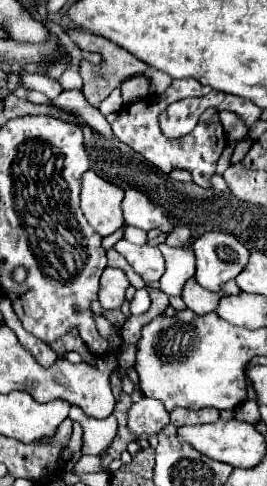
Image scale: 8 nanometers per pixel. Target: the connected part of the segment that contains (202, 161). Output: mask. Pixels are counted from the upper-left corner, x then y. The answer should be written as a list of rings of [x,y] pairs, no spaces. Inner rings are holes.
[[[176,79],[164,91],[164,95],[156,96],[151,103],[147,101],[150,101],[152,97],[146,97],[144,101],[136,101],[132,105],[124,105],[120,109],[118,119],[112,123],[112,131],[122,143],[132,147],[136,153],[146,157],[152,165],[156,165],[164,173],[170,173],[174,169],[186,169],[186,171],[192,173],[192,179],[194,179],[196,185],[210,187],[210,177],[216,173],[216,161],[218,161],[218,157],[222,155],[222,151],[226,147],[224,129],[222,129],[222,123],[218,119],[218,111],[216,109],[204,111],[204,115],[200,117],[200,121],[196,125],[196,131],[192,131],[192,133],[188,133],[188,135],[184,135],[180,139],[166,137],[162,133],[162,129],[160,129],[160,123],[158,123],[158,116],[170,103],[176,103],[176,101],[180,101],[184,97],[200,97],[200,95],[206,95],[208,91],[210,89],[200,85],[198,81]]]

